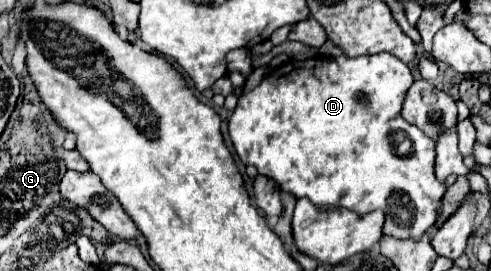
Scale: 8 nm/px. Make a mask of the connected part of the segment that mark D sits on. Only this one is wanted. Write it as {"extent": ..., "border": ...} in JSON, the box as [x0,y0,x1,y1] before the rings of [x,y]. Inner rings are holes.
{"extent":[228,52,446,240],"border":[[[388,52],[374,54],[374,56],[360,56],[360,58],[338,56],[338,58],[332,58],[332,60],[330,58],[310,60],[310,68],[302,66],[302,68],[298,68],[298,74],[292,72],[288,76],[282,76],[280,80],[264,78],[260,82],[260,86],[246,92],[244,96],[240,96],[236,110],[232,112],[232,116],[228,120],[228,134],[230,134],[232,146],[238,154],[238,158],[242,160],[242,164],[254,166],[260,174],[272,178],[280,186],[280,190],[284,190],[288,194],[294,194],[296,198],[310,198],[316,206],[342,206],[342,208],[348,208],[352,212],[358,212],[358,214],[368,214],[368,212],[372,212],[372,208],[380,208],[386,214],[384,236],[392,236],[392,238],[400,238],[400,240],[406,240],[406,238],[420,240],[436,224],[440,204],[442,204],[442,198],[446,194],[446,186],[434,174],[434,142],[432,142],[432,138],[428,138],[418,126],[406,122],[400,116],[400,108],[402,108],[402,102],[404,102],[404,92],[412,86],[412,82],[414,82],[414,78],[412,78],[410,68],[402,60],[398,60],[396,56],[392,56]],[[394,132],[404,132],[412,140],[412,152],[408,156],[398,156],[394,152],[394,140],[392,140]]]}

